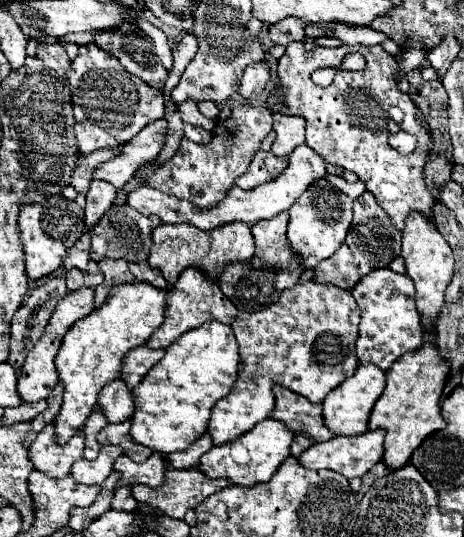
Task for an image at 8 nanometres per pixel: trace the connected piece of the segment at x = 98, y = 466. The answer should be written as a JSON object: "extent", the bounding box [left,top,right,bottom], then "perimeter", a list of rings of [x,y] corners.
{"extent":[71,446,121,486],"perimeter":[[[103,446],[99,450],[99,456],[95,460],[77,460],[71,468],[71,476],[73,480],[77,480],[79,484],[87,484],[87,486],[93,486],[93,484],[101,484],[113,470],[113,462],[115,458],[121,454],[121,450],[117,446]]]}

